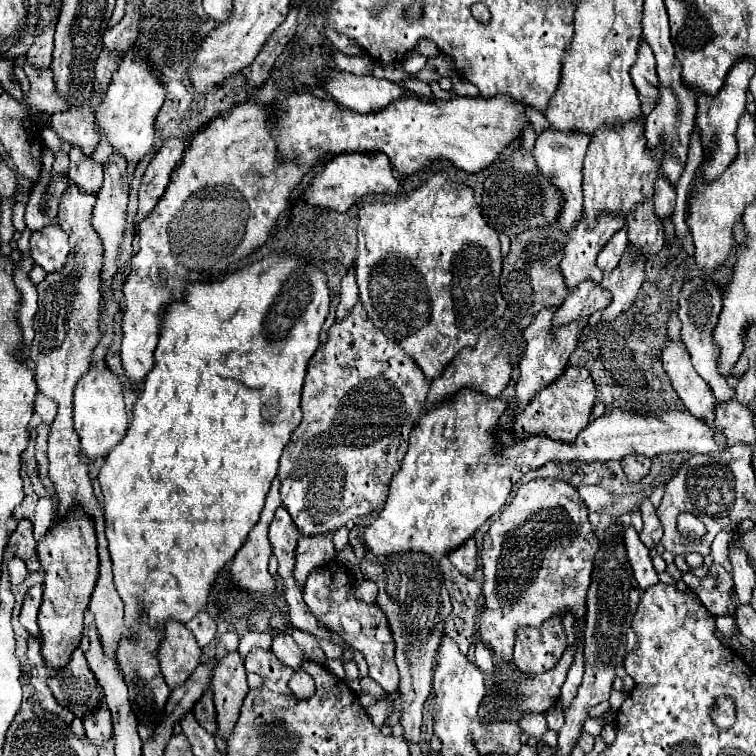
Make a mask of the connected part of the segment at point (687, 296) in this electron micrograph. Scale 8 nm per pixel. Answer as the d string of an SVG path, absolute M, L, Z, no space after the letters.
M692 278L690 282L686 282L682 286L680 310L678 310L678 318L682 322L682 342L686 344L686 350L690 354L690 360L692 360L696 372L712 388L716 402L730 402L736 394L734 394L734 388L730 386L728 378L718 372L720 348L718 348L718 344L714 340L714 328L718 324L720 310L722 310L722 294L716 288L716 282L712 278Z

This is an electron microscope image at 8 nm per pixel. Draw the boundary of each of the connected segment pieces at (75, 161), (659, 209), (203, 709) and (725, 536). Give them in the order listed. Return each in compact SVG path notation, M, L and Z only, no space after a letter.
M70 150L70 166L68 178L76 182L76 186L86 194L96 194L102 186L102 166L94 164L88 156L78 150Z
M660 176L656 180L656 196L654 196L654 210L660 218L666 218L672 214L674 210L674 202L676 202L676 192L672 188L672 184L668 184L666 176Z
M208 690L204 694L204 698L200 698L200 702L194 706L192 714L196 716L196 720L212 734L216 734L216 712L214 712L214 702L212 702L212 692Z
M730 526L725 532L720 532L714 538L714 542L712 542L712 560L714 562L726 562L728 560L728 542L730 542L730 538L733 536L736 530L735 526Z

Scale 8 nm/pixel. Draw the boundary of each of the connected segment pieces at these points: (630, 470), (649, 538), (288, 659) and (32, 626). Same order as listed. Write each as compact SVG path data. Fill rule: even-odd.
M632 454L632 458L622 458L622 470L630 482L640 482L650 472L650 458L640 458L640 454Z
M648 498L642 500L640 514L642 514L642 520L644 520L644 528L640 532L640 540L646 544L648 550L652 550L662 538L662 522L658 520L656 508L652 506L652 502Z
M288 634L274 636L272 646L274 646L274 654L276 654L276 658L280 658L286 666L290 666L290 668L298 670L298 668L300 668L300 664L304 662L302 650L300 650L300 648L298 648L298 644L292 640L292 636L288 636Z
M32 586L28 592L26 592L26 598L24 598L24 604L22 604L22 610L20 610L20 624L32 634L32 636L38 636L38 622L36 622L36 616L38 616L38 608L42 604L42 586Z

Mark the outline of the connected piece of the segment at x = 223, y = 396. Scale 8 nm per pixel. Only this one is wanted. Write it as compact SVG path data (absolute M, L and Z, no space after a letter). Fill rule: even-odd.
M266 256L248 268L228 274L220 282L192 282L186 286L184 298L168 306L168 312L162 318L160 342L154 350L154 368L148 372L142 384L142 390L132 410L134 418L130 422L130 428L124 440L108 454L98 474L100 490L104 494L106 538L110 544L108 548L110 548L112 566L114 566L114 584L126 608L124 626L130 630L130 634L138 634L142 614L148 614L148 626L152 630L162 628L168 620L182 620L184 624L190 622L208 604L208 596L216 582L216 574L220 574L224 566L236 556L240 546L244 546L250 530L260 518L270 484L276 478L282 450L288 444L292 430L296 430L296 426L302 420L300 396L302 396L302 386L306 378L306 368L310 358L320 346L318 338L320 338L322 324L328 316L328 306L330 306L330 296L326 286L326 274L312 264L300 262L298 258L290 258L290 256ZM178 550L192 550L192 560L186 556L180 556Z

